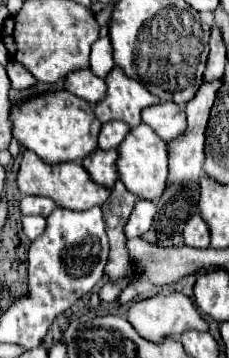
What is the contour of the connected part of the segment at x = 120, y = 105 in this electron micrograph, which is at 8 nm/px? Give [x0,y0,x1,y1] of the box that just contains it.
[94,67,160,127]

